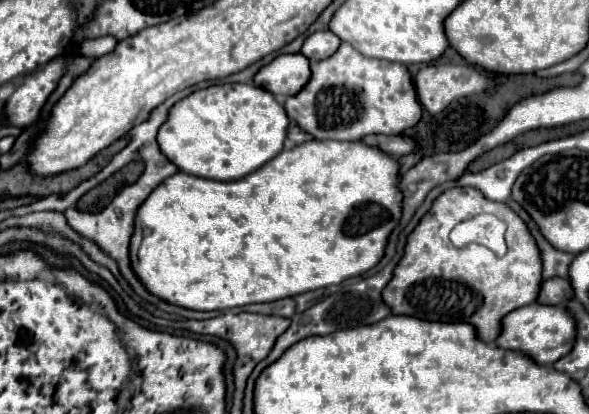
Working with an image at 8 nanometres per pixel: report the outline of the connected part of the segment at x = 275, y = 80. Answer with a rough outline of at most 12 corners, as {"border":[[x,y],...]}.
{"border":[[302,53],[264,65],[254,85],[274,95],[296,95],[308,81]]}

